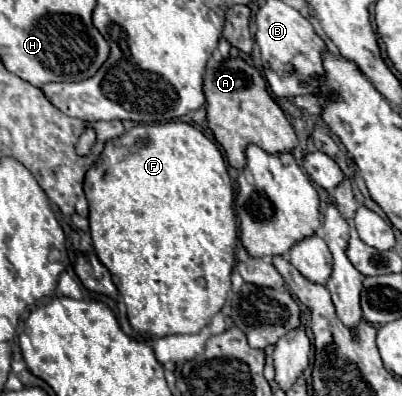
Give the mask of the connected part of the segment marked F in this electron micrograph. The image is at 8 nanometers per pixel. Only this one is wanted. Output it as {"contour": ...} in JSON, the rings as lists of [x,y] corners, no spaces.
{"contour":[[[169,121],[157,125],[137,125],[131,131],[123,133],[121,137],[109,141],[103,153],[97,157],[95,165],[85,175],[85,195],[89,201],[89,225],[91,225],[91,239],[99,261],[109,269],[115,277],[115,285],[127,305],[127,317],[135,333],[151,333],[155,337],[177,335],[177,333],[199,333],[209,321],[219,313],[223,303],[227,301],[231,289],[231,271],[235,265],[235,245],[237,245],[237,221],[233,213],[233,187],[231,179],[223,161],[221,151],[213,141],[209,141],[199,129],[183,121]]]}

